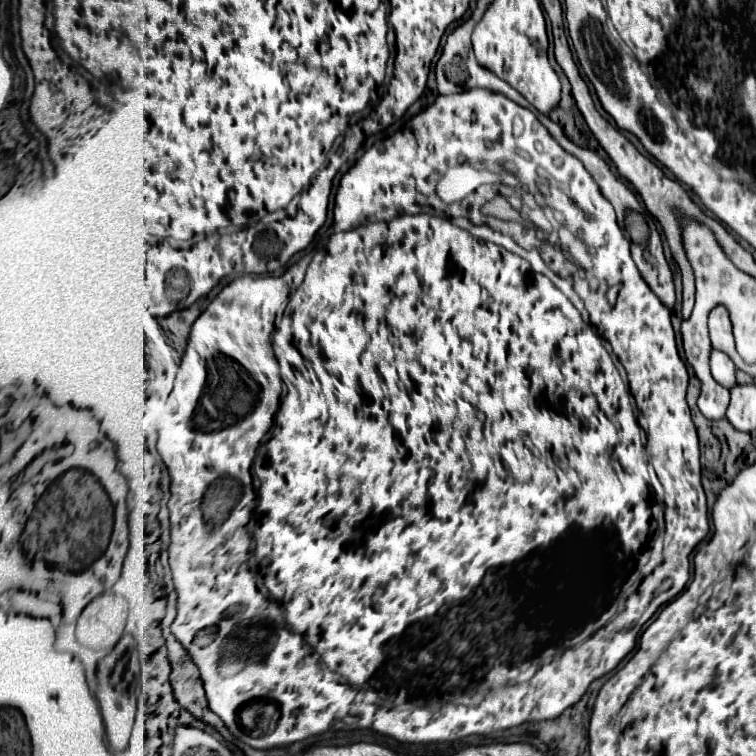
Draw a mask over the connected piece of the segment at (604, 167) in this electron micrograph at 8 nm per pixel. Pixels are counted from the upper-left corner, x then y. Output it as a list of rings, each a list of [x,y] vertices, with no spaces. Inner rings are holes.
[[[566,138],[566,142],[564,142],[564,150],[574,154],[584,164],[584,168],[592,174],[592,178],[596,180],[600,192],[614,206],[616,216],[618,216],[618,224],[622,228],[624,228],[624,214],[626,214],[626,210],[636,210],[640,214],[646,214],[642,204],[638,202],[636,194],[610,170],[610,166],[596,152],[592,152],[588,148],[576,146],[570,138]]]

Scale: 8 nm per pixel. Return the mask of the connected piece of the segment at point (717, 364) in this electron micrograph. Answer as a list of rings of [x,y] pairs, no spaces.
[[[718,350],[710,352],[710,372],[712,372],[714,380],[720,382],[722,386],[726,386],[726,388],[736,386],[736,380],[734,380],[736,366],[724,352],[718,352]]]

